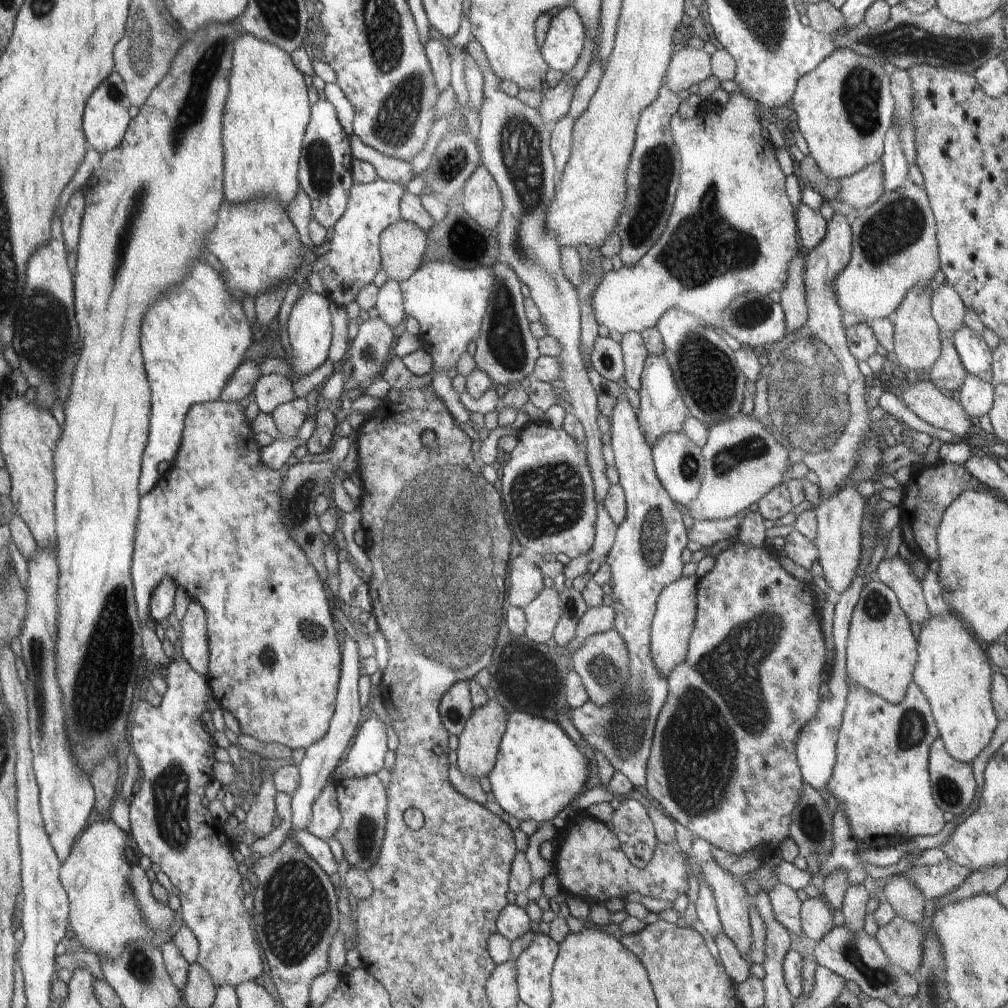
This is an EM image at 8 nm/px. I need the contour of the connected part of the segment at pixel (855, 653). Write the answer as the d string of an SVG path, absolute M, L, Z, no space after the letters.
M876 579L867 583L850 618L846 649L848 680L890 704L900 704L913 682L917 662L917 640L910 624L896 594L888 586Z

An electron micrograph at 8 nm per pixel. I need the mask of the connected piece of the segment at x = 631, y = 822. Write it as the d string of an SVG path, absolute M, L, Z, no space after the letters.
M632 796L620 803L614 811L612 824L620 848L628 862L644 870L650 861L658 841L655 828L643 799Z

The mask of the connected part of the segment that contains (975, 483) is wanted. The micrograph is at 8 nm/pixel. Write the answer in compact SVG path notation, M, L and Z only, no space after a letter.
M938 464L925 465L922 469L913 472L903 490L903 499L899 504L900 528L902 528L903 542L919 558L926 558L929 562L939 559L937 543L937 528L944 511L960 496L961 492L988 489L974 476L966 472L964 465Z

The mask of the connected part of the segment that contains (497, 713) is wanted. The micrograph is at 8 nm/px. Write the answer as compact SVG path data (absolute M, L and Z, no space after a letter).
M488 699L486 706L481 706L478 710L473 710L473 716L468 719L462 734L458 737L459 746L457 748L457 765L458 770L464 776L476 778L480 780L483 777L488 778L488 774L492 772L494 764L496 764L496 754L500 750L500 741L506 730L506 722L509 715L506 710L500 706L500 702L496 699Z

